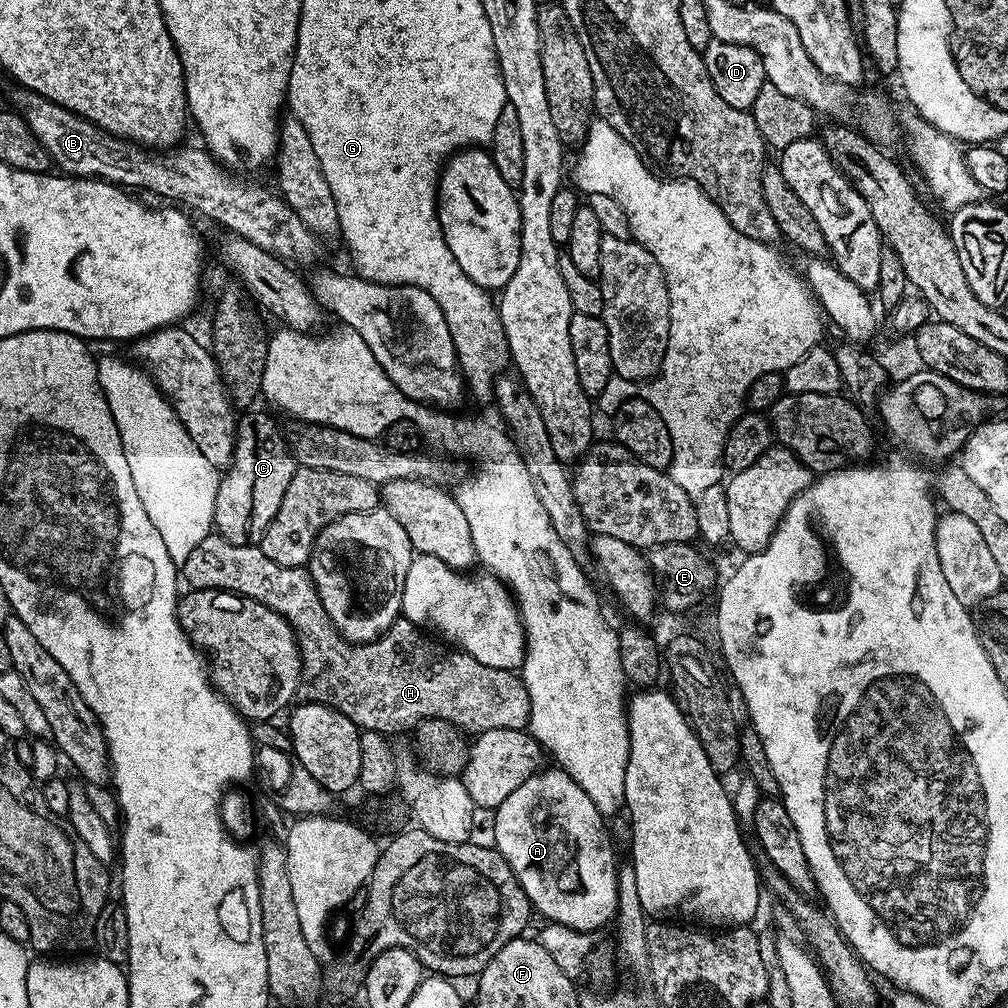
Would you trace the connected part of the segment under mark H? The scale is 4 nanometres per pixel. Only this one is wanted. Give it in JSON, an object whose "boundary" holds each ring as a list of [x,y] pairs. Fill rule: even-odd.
{"boundary":[[[209,534],[194,546],[194,550],[190,550],[182,565],[182,576],[192,583],[189,585],[193,589],[218,588],[222,592],[236,592],[239,596],[254,598],[270,606],[270,610],[286,618],[286,622],[290,622],[296,631],[296,641],[300,644],[302,670],[297,697],[310,704],[329,704],[331,708],[337,708],[361,730],[389,730],[400,723],[415,726],[423,720],[445,720],[458,726],[465,734],[528,727],[530,696],[526,694],[523,679],[516,672],[482,666],[478,658],[433,638],[427,631],[403,618],[392,623],[377,640],[367,640],[365,644],[348,640],[334,626],[330,614],[326,614],[326,606],[322,606],[322,598],[318,598],[318,590],[307,571],[270,562],[258,546],[235,544],[219,534]]]}

